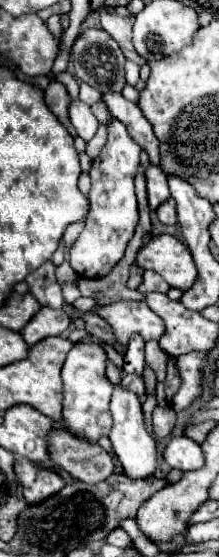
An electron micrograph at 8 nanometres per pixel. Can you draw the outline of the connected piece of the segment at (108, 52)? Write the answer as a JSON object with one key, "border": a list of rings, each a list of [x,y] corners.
{"border":[[[87,28],[71,48],[75,60],[75,72],[81,82],[87,82],[101,94],[105,92],[121,92],[125,86],[125,56],[115,44],[115,40],[103,28]]]}

